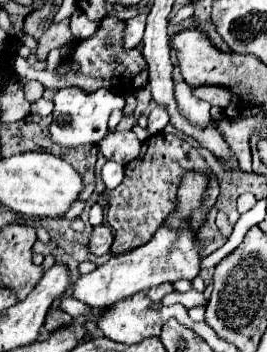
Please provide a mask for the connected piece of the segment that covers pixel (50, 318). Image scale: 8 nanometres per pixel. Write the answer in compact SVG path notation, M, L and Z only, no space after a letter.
M49 310L49 314L45 316L45 330L51 332L51 330L57 330L61 326L67 326L71 322L71 316L65 314L63 310Z

